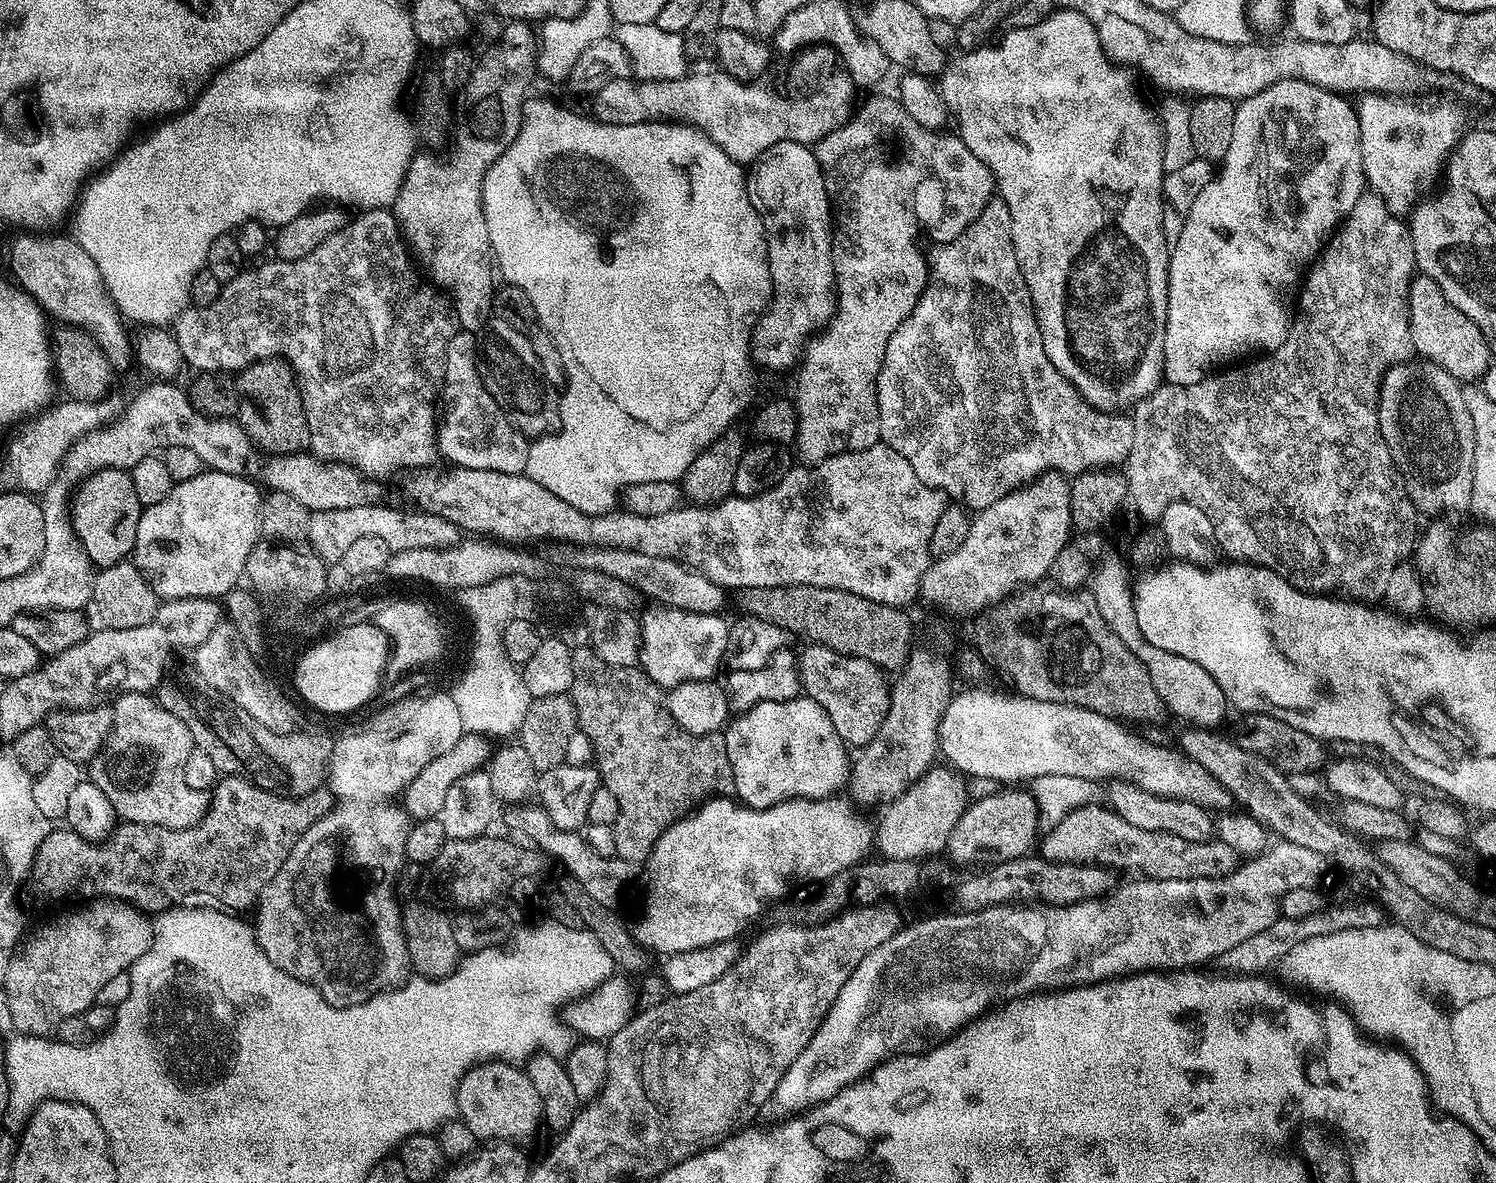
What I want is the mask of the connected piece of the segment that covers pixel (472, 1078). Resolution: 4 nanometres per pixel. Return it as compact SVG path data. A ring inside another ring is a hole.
M489 1062L471 1068L456 1087L456 1110L477 1141L520 1142L542 1128L543 1102L527 1071L512 1062Z

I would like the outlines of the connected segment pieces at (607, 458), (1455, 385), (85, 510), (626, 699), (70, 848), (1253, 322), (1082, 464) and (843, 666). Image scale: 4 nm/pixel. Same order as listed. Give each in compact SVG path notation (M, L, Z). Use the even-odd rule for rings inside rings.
M649 122L649 123L647 123L647 124L602 124L602 134L596 134L596 132L592 132L592 134L578 134L578 136L570 136L570 138L568 138L568 140L566 140L566 146L568 146L568 148L548 148L548 150L550 150L550 152L548 152L548 154L544 154L544 156L548 156L548 158L542 158L542 160L534 160L534 162L536 162L536 164L534 164L534 166L532 166L532 170L528 170L528 172L532 172L532 174L534 174L534 176L526 176L526 178L508 178L508 180L504 180L504 178L502 178L502 180L500 180L500 182L492 182L492 184L490 184L490 182L485 182L485 186L484 186L484 206L483 206L483 208L484 208L484 210L485 210L485 222L486 222L486 226L487 226L487 227L488 227L488 243L489 243L489 245L490 245L490 252L491 252L491 255L492 255L492 256L493 256L493 257L494 257L494 264L495 264L495 267L496 267L496 268L497 268L497 269L498 269L498 272L499 272L499 275L500 275L500 272L501 272L501 274L502 274L502 275L504 275L504 276L505 276L505 278L506 278L506 279L508 279L508 280L505 280L505 281L507 281L507 283L508 283L508 284L509 284L509 285L511 285L511 287L514 287L514 288L521 288L521 289L522 289L522 290L523 290L523 291L524 291L524 292L525 292L525 293L526 293L526 295L527 295L527 296L528 296L528 300L529 300L529 302L530 302L530 303L531 303L531 304L532 304L532 311L533 311L533 313L534 313L534 316L535 316L535 319L536 319L536 320L537 320L537 321L539 321L539 323L540 323L540 320L541 320L541 322L542 322L542 323L544 323L544 324L541 324L541 325L542 325L542 328L543 328L543 331L545 331L545 332L547 332L547 333L548 333L548 335L549 335L549 336L551 336L551 338L552 338L552 340L553 340L553 342L555 342L555 344L556 344L556 349L557 349L557 350L558 350L558 354L559 354L559 355L560 355L560 363L561 363L561 365L562 365L562 372L563 372L563 375L564 375L564 376L565 376L565 377L566 377L566 376L567 376L567 375L568 375L568 389L566 389L566 390L565 390L565 392L564 392L564 397L562 397L562 398L561 398L561 397L559 397L559 400L558 400L558 424L561 424L561 428L560 428L560 433L558 433L558 434L557 434L557 436L552 436L552 435L553 435L553 434L548 434L548 435L545 435L545 436L544 436L544 437L543 437L543 438L540 438L540 439L537 439L537 440L536 440L536 441L535 441L535 443L533 443L533 444L532 444L532 445L531 445L531 447L529 447L529 449L528 449L528 461L527 461L527 462L526 462L526 466L525 466L525 473L526 473L526 475L528 475L528 476L529 476L529 477L530 477L530 478L531 478L531 480L537 480L537 481L539 481L539 483L540 483L540 485L541 485L541 487L543 487L543 488L545 488L545 489L546 489L546 490L550 490L550 494L558 494L558 498L562 498L562 502L570 502L570 506L574 506L574 510L578 510L578 511L579 511L579 512L584 512L584 513L586 513L586 514L587 514L587 515L588 515L588 516L598 516L598 515L601 515L601 514L604 514L604 513L607 513L607 512L608 512L608 511L609 511L609 509L611 509L611 508L608 508L608 507L610 507L610 506L611 506L611 504L612 504L612 498L613 498L613 497L614 497L614 496L615 496L615 498L616 498L616 497L617 497L617 494L618 494L618 492L615 492L615 488L618 488L618 490L620 490L620 489L623 489L623 488L624 488L624 487L625 487L625 486L629 486L629 485L631 485L631 484L636 484L636 483L662 483L662 482L664 482L664 481L673 481L673 482L676 482L676 481L679 481L679 480L680 480L680 479L678 479L678 478L679 478L679 476L680 476L680 475L682 475L682 474L683 474L683 472L684 472L684 468L683 468L683 466L682 466L682 465L680 465L680 464L672 464L672 456L692 456L692 455L694 455L694 454L695 454L695 452L700 452L700 451L702 451L702 450L703 450L703 448L708 448L708 447L710 447L710 446L711 446L711 444L712 444L712 443L714 443L714 442L715 442L715 440L716 440L716 439L718 439L718 438L719 438L719 436L720 436L720 432L724 432L724 431L726 431L726 430L727 430L727 428L728 428L728 427L730 427L730 426L731 426L731 424L732 424L732 423L734 423L734 422L735 422L735 420L736 420L736 419L738 419L738 418L739 418L739 416L740 416L740 415L742 415L742 414L743 414L743 412L744 412L744 407L746 407L746 406L747 406L747 404L748 404L748 403L750 403L750 402L751 402L751 400L752 400L752 368L753 368L753 369L754 369L754 364L753 364L753 361L752 361L752 360L751 360L751 359L750 359L750 341L751 341L751 339L752 339L752 330L753 330L753 328L755 328L755 326L756 326L756 321L757 321L757 319L758 319L758 318L759 318L759 317L761 317L761 316L763 316L763 315L764 315L764 313L765 313L765 311L766 311L766 309L767 309L767 307L768 307L768 305L769 305L769 303L770 303L770 295L771 295L771 293L772 293L772 280L771 280L771 279L770 279L770 278L769 278L769 270L768 270L768 241L767 241L767 240L765 240L765 239L764 239L764 224L763 224L763 223L762 223L762 222L761 222L761 221L760 221L760 215L758 215L758 213L756 213L756 211L755 211L755 210L754 210L754 206L753 206L753 205L752 205L752 204L751 204L751 203L750 203L750 202L749 202L749 201L748 201L748 190L747 190L747 187L746 187L746 176L745 176L745 173L744 173L744 172L743 172L743 171L742 171L742 168L741 168L741 165L739 165L739 164L737 164L737 163L736 163L736 161L734 161L734 160L731 160L731 158L729 158L729 156L727 156L727 155L726 155L726 153L725 153L725 152L724 152L724 151L722 151L722 149L721 149L721 148L720 148L720 147L719 147L719 145L717 145L717 144L714 144L714 143L712 143L712 142L710 142L710 141L709 141L709 140L708 140L708 139L707 139L707 138L705 138L705 136L704 136L704 135L702 135L702 133L700 133L700 132L698 132L698 131L696 131L696 129L695 129L695 128L690 128L690 127L687 127L687 126L673 126L673 125L672 125L672 124L671 124L671 123L668 123L668 122Z
M1431 362L1397 365L1385 376L1380 391L1380 429L1394 436L1394 455L1404 475L1408 497L1415 504L1417 513L1429 512L1436 518L1439 512L1460 512L1472 508L1472 487L1474 486L1474 422L1464 401L1465 389L1461 381L1453 378Z
M107 468L89 476L70 500L72 525L97 569L123 564L133 555L142 505L134 482L122 468Z
M577 647L572 654L570 695L576 708L576 722L579 731L584 732L594 746L594 767L600 774L603 787L614 794L618 804L618 816L610 828L612 840L616 843L615 855L627 857L628 848L632 848L631 859L644 862L658 838L671 824L695 812L705 800L735 793L730 758L726 758L726 742L720 732L695 736L682 730L670 714L665 689L660 688L645 672L636 666L603 664L591 647L583 647Z
M228 776L225 778L217 779L214 791L211 793L212 805L209 806L208 812L206 811L201 815L200 821L192 828L167 828L166 826L154 826L153 824L130 824L127 822L121 823L116 831L105 841L96 843L86 838L82 838L77 832L71 830L53 830L45 841L38 846L36 857L33 859L31 869L31 879L36 879L36 884L48 896L68 896L71 892L92 892L96 896L104 895L108 898L117 898L119 900L127 900L137 905L142 912L149 914L159 914L164 911L165 902L184 902L187 896L205 896L205 901L215 902L221 909L231 910L236 914L244 914L244 911L251 909L253 905L260 899L260 891L275 878L278 870L286 862L289 850L294 843L294 834L305 832L315 820L320 819L326 811L326 803L324 804L325 793L317 790L308 793L303 798L287 798L283 800L283 795L275 794L266 791L264 788L258 787L253 784L251 780L240 776Z
M1283 80L1235 105L1230 148L1218 171L1213 175L1212 181L1202 190L1198 198L1194 199L1190 210L1183 213L1184 225L1181 237L1168 257L1168 309L1164 335L1164 380L1167 383L1193 384L1215 373L1223 365L1220 364L1223 360L1240 362L1253 354L1271 354L1288 340L1294 323L1292 287L1296 283L1296 287L1301 283L1306 269L1319 257L1326 241L1339 229L1350 214L1350 210L1354 210L1358 198L1366 191L1360 145L1360 123L1356 117L1355 107L1351 103L1348 105L1344 100L1347 99L1343 95L1327 92L1323 88L1314 87L1313 84L1306 84L1300 80Z
M1002 202L985 203L964 232L953 240L941 243L937 248L940 249L930 256L930 263L927 265L928 277L924 292L918 298L911 316L902 321L898 330L894 330L890 342L886 342L886 352L882 358L880 372L876 376L881 441L898 450L898 454L902 454L902 458L906 458L906 462L914 466L914 474L918 474L924 487L944 493L945 497L959 502L968 510L990 506L1006 498L1017 488L1023 488L1025 484L1039 479L1046 472L1059 472L1065 477L1076 478L1081 472L1108 470L1113 466L1123 465L1134 446L1134 426L1131 419L1124 414L1100 412L1092 408L1077 394L1076 388L1065 380L1064 375L1048 361L1048 355L1042 346L1036 311L1032 309L1032 299L1028 296L1028 288L1024 285L1014 254L1008 207Z
M812 644L804 653L799 653L798 667L803 695L826 710L845 745L863 746L876 737L888 714L890 699L889 681L884 681L885 673L878 665L866 658L836 652L824 644Z

